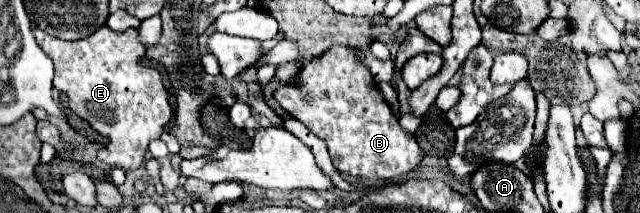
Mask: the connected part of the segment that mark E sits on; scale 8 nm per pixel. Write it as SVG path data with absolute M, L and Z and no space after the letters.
M103 26L77 42L63 42L39 28L33 30L33 36L41 50L55 62L53 86L67 94L69 108L101 136L109 138L111 148L103 148L99 160L125 172L137 170L143 164L149 142L161 136L173 116L161 74L141 64L145 48L137 40L137 30L113 32Z

